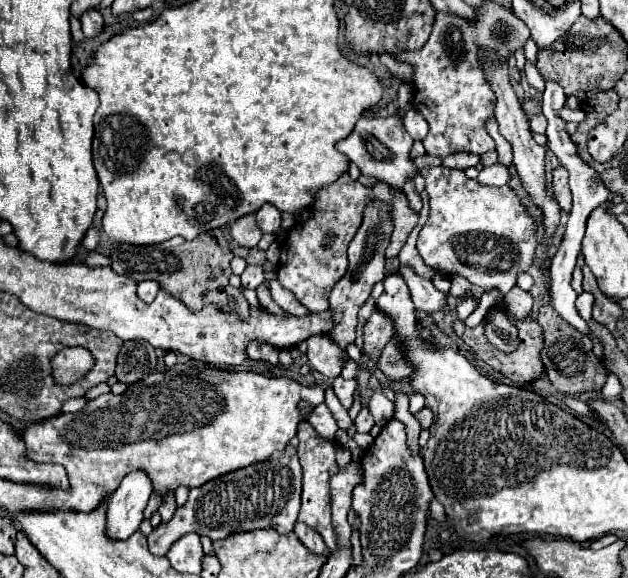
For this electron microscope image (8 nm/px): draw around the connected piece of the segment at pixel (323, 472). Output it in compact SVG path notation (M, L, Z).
M305 419L297 427L297 437L299 437L297 453L299 453L299 461L301 461L301 469L303 469L303 493L301 493L299 521L305 521L313 529L317 529L321 533L325 545L329 547L329 551L333 551L337 547L337 535L333 533L333 523L331 523L331 513L329 513L329 477L333 473L337 473L337 461L335 461L337 443L319 437L317 431L313 429L313 425Z

